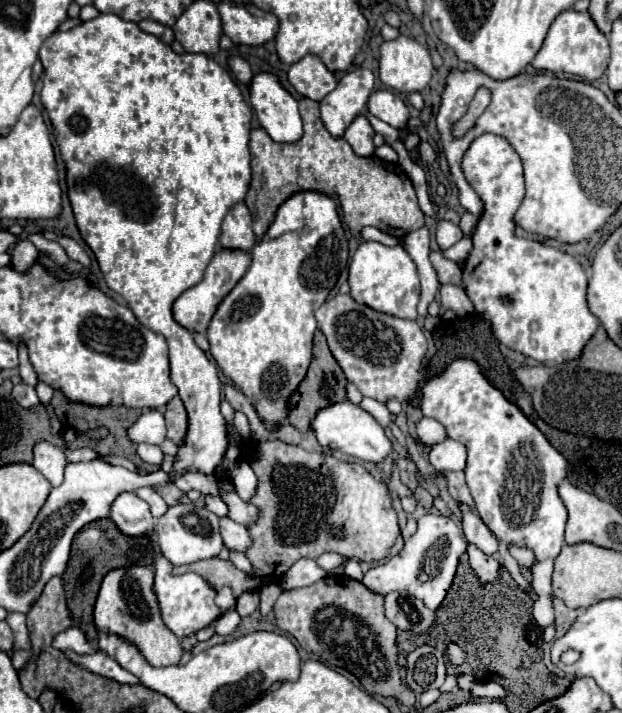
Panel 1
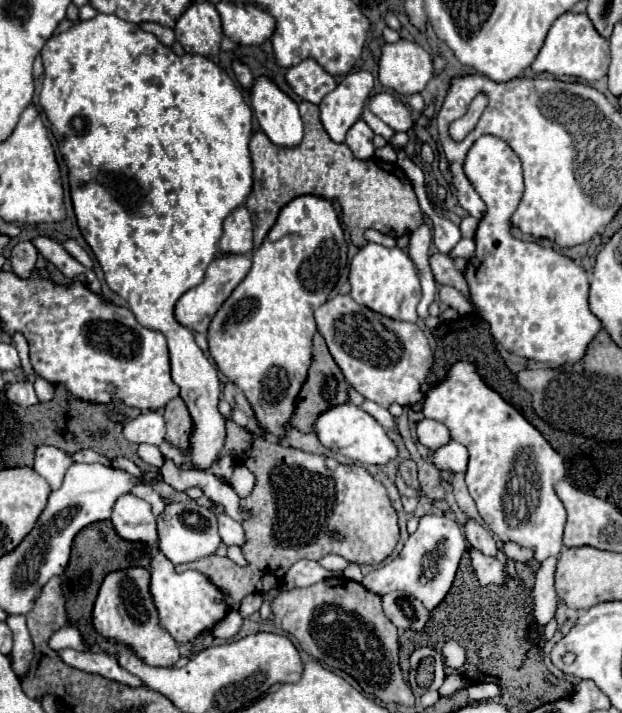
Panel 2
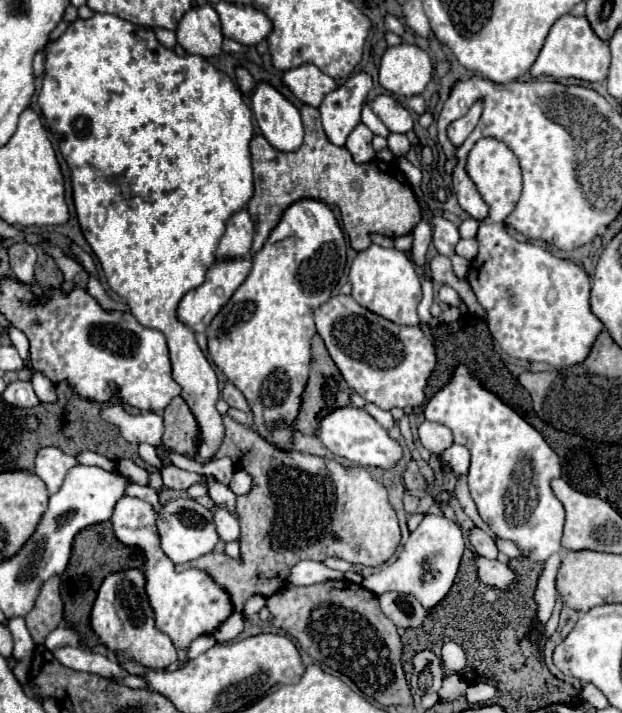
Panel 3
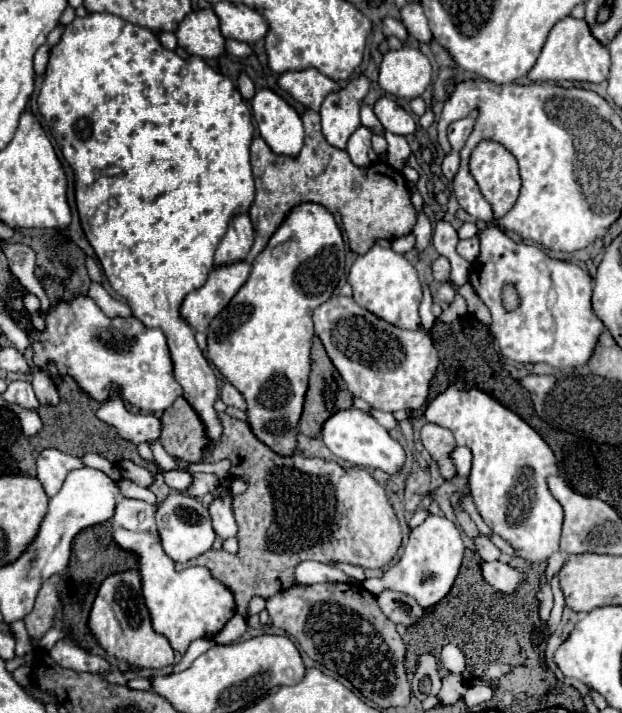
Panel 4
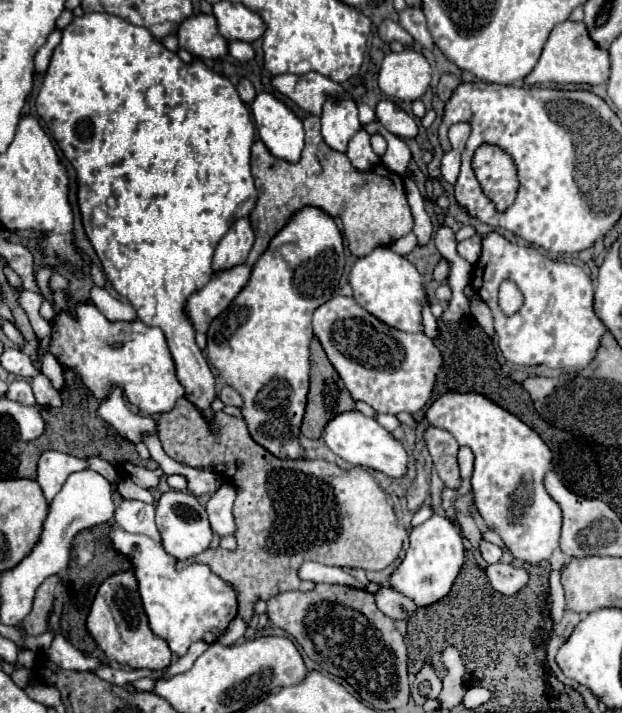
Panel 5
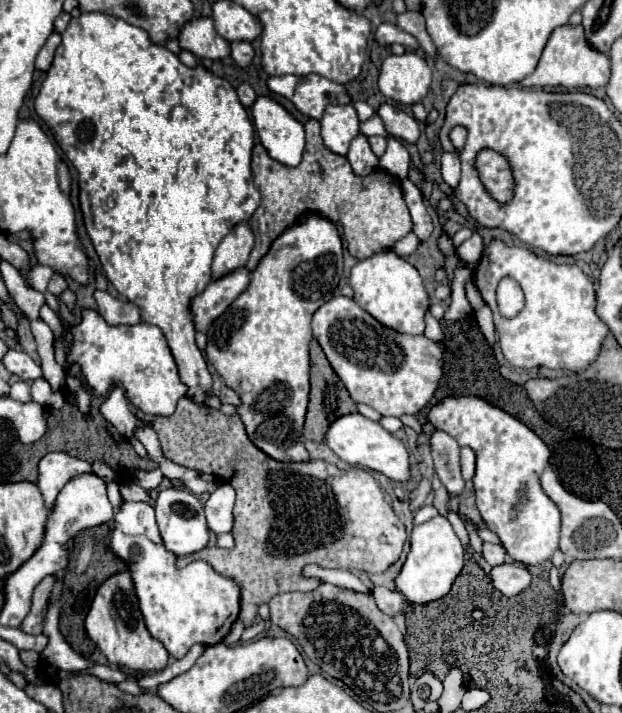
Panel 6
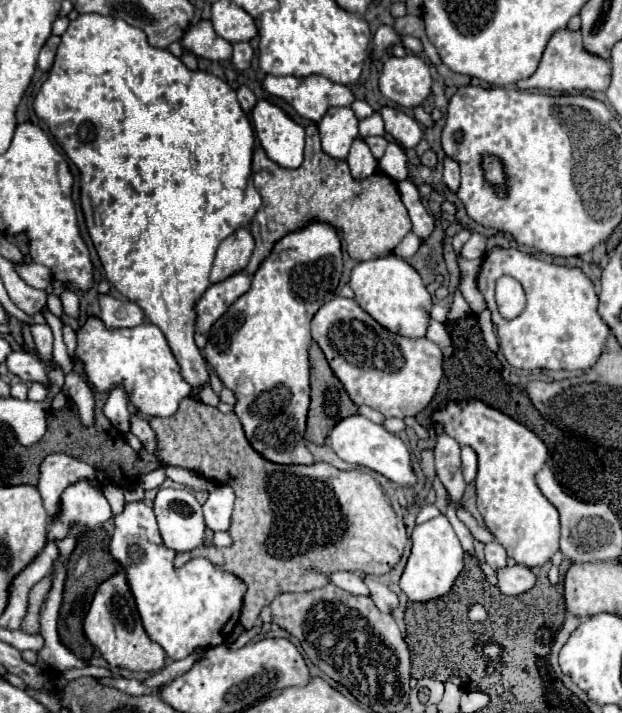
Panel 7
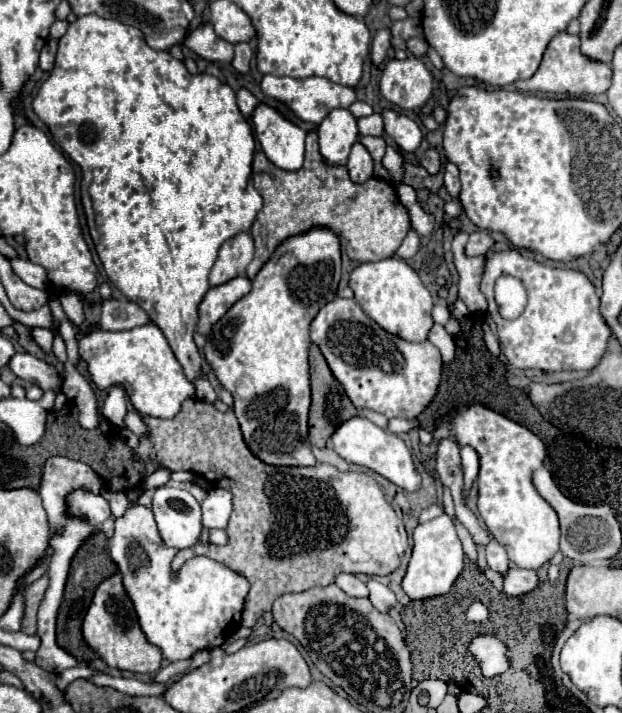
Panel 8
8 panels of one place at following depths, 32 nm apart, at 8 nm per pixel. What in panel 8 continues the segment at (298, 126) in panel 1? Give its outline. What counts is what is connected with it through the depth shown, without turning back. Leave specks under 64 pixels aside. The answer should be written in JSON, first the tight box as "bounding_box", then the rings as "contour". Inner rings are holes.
{"bounding_box":[252,104,306,172],"contour":[[[260,104],[254,110],[252,124],[262,152],[274,166],[288,172],[302,168],[306,140],[304,130],[266,104]]]}

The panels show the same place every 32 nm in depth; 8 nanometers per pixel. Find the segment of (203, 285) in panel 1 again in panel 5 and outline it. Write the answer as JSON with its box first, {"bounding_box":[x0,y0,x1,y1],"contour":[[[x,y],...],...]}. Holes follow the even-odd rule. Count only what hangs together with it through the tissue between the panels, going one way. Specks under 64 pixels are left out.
{"bounding_box":[186,264,250,332],"contour":[[[246,264],[214,274],[212,280],[192,294],[186,304],[186,314],[192,320],[196,332],[206,332],[210,322],[224,312],[230,302],[238,296],[238,292],[248,284],[250,268]]]}

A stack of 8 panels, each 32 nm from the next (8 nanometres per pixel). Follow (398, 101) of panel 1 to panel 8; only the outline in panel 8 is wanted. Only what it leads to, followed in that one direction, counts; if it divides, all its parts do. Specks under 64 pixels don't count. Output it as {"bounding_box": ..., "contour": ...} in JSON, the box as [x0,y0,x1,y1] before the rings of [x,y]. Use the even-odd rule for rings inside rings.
{"bounding_box":[382,110,422,152],"contour":[[[386,110],[382,118],[384,118],[386,134],[396,142],[400,152],[414,152],[420,146],[422,132],[416,122],[394,110]]]}

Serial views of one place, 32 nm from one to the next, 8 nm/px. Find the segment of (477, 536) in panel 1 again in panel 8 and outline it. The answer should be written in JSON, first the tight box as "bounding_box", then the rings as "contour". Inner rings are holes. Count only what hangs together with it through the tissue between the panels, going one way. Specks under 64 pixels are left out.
{"bounding_box":[486,540,510,576],"contour":[[[490,540],[490,544],[486,546],[486,558],[488,558],[488,566],[498,572],[500,576],[506,576],[508,568],[510,568],[510,560],[506,556],[504,546],[500,546],[496,540]]]}

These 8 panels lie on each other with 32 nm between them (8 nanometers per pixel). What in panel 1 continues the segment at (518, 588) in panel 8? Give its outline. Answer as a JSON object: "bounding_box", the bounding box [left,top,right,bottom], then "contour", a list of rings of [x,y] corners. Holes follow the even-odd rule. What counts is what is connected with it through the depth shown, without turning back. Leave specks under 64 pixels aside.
{"bounding_box":[468,544,502,584],"contour":[[[468,544],[468,556],[470,556],[470,564],[472,564],[472,568],[478,574],[482,584],[490,584],[490,582],[498,580],[502,564],[494,556],[480,552],[474,544]]]}

